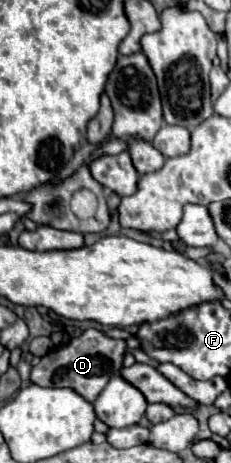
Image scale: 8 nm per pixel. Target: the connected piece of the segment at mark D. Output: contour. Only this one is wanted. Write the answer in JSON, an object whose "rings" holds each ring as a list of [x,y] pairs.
{"rings":[[[88,328],[82,336],[72,338],[68,344],[64,344],[58,350],[52,350],[46,354],[40,364],[32,368],[30,380],[38,386],[54,386],[54,388],[72,388],[88,402],[94,402],[96,396],[102,392],[102,388],[108,384],[112,374],[118,374],[122,368],[126,344],[124,340],[114,340],[104,336],[102,332]]]}

